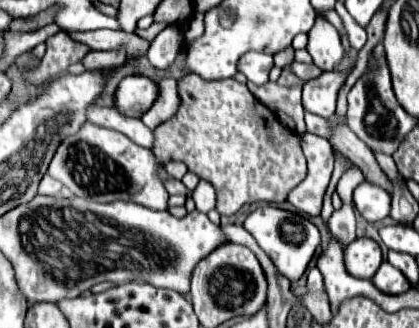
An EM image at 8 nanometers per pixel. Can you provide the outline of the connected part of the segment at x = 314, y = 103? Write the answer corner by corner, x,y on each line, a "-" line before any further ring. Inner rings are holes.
352,47
349,49
351,59
351,69
343,73
321,73
319,77
311,79
303,87
303,107
309,113
315,113
319,117
329,119
335,113
335,101
337,101
337,91
343,85
351,71
356,65
358,51

